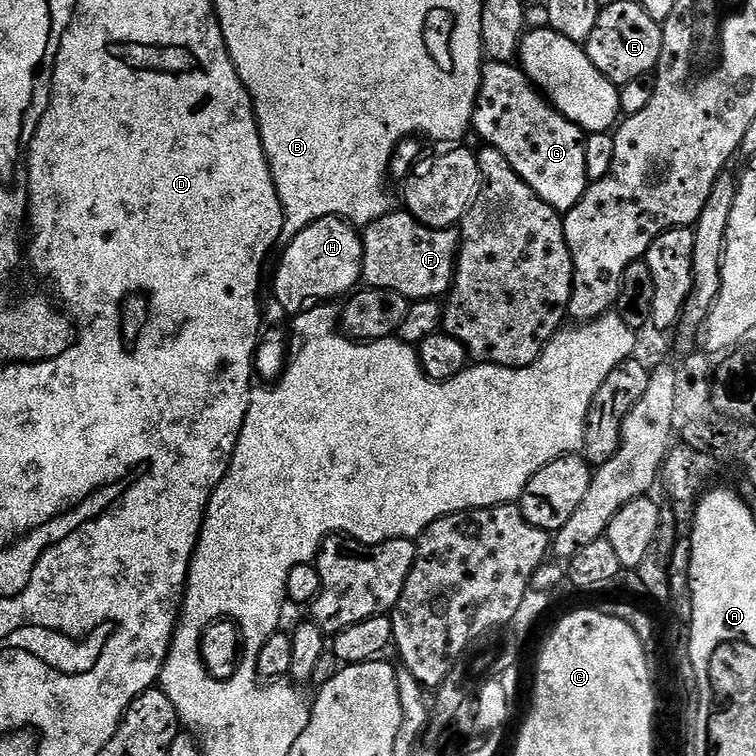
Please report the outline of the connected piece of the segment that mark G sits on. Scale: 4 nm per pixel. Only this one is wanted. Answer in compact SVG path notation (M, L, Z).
M485 63L472 115L474 132L506 162L555 212L565 213L582 198L590 183L586 174L586 133L557 112L515 63Z

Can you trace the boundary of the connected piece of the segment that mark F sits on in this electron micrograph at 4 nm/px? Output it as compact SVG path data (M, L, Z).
M389 211L388 215L378 218L363 229L364 269L363 283L369 289L381 288L397 292L409 302L421 300L440 300L452 290L456 278L456 255L460 253L460 233L455 227L432 229L416 221L408 211Z

